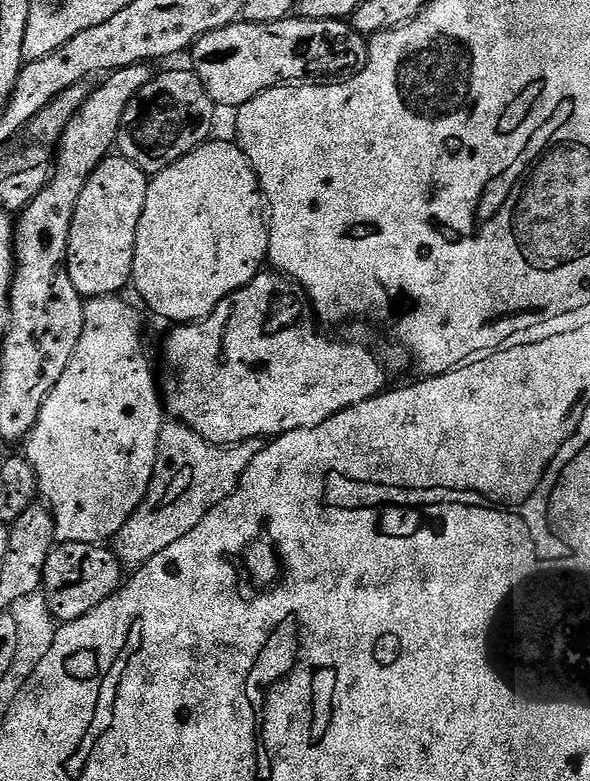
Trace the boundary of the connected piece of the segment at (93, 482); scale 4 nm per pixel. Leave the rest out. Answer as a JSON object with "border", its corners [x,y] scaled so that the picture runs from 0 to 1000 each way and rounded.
{"border":[[[158,379],[144,388],[139,433],[132,433],[105,484],[71,515],[61,544],[44,560],[44,588],[58,597],[66,634],[95,670],[97,693],[110,697],[175,698],[202,684],[251,630],[268,586],[268,561],[281,542],[275,502],[271,507],[258,466],[237,437],[237,405],[203,383],[210,382]]]}

